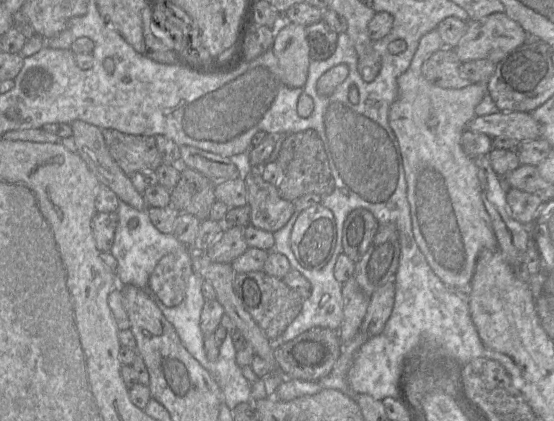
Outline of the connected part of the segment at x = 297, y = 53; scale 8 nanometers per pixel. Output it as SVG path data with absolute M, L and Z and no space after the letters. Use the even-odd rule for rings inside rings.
M287 23L275 32L272 50L278 60L282 81L291 88L302 87L311 62L305 26Z

